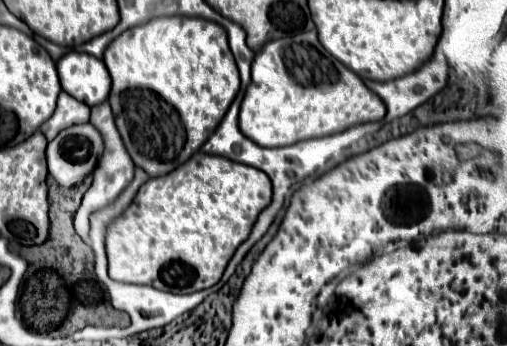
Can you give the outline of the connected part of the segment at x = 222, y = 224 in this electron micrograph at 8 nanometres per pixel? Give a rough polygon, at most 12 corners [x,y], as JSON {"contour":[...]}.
{"contour":[[197,151],[107,225],[109,277],[195,293],[269,201]]}

